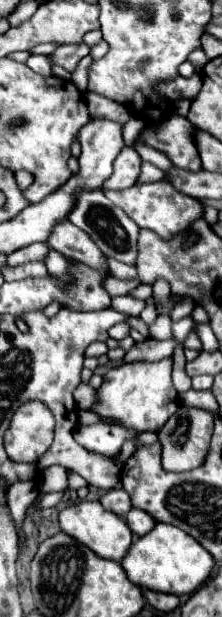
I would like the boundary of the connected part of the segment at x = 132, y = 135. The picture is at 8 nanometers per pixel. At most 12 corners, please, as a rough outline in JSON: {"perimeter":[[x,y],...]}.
{"perimeter":[[131,118],[121,128],[123,142],[133,144],[145,124]]}

